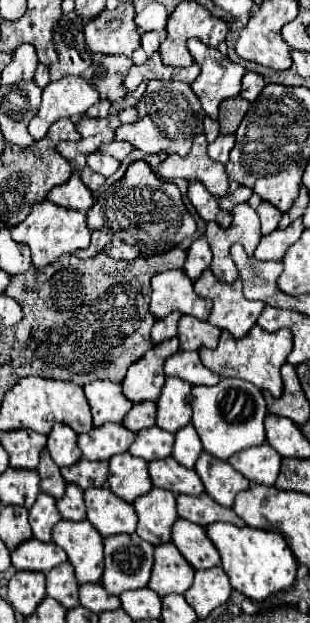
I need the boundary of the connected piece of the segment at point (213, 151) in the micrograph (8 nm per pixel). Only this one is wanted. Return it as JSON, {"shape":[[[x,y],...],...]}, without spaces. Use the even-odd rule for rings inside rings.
{"shape":[[[220,134],[220,136],[216,138],[216,142],[212,142],[212,144],[208,146],[208,156],[210,156],[212,160],[216,160],[216,162],[226,164],[226,162],[228,162],[228,154],[230,154],[234,142],[236,142],[236,138],[234,138],[232,134],[230,134],[230,136]]]}

